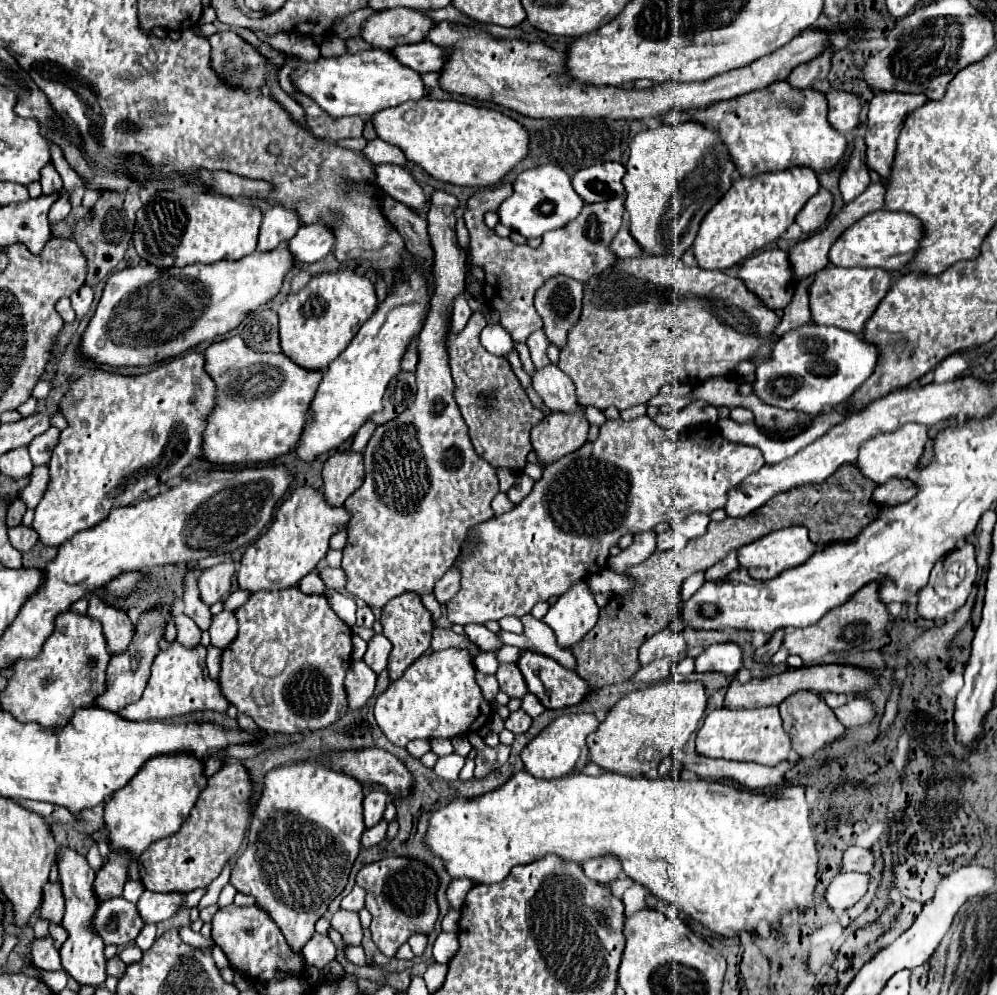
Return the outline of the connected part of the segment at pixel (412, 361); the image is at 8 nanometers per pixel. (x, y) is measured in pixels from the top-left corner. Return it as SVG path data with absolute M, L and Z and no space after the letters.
M413 340L413 342L411 342L411 346L407 348L405 356L403 356L401 368L403 368L403 370L407 370L407 372L415 372L415 368L417 368L417 360L419 360L417 356L419 356L419 352L417 352L417 340Z

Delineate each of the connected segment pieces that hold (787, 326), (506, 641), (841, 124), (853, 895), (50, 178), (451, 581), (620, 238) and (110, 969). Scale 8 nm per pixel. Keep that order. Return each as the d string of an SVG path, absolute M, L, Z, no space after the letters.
M815 274L803 278L799 284L795 284L793 300L789 302L787 310L783 310L783 320L775 328L779 336L783 336L787 330L791 330L795 326L803 326L803 324L813 322L811 320L811 308L809 308L809 286L811 286L813 278L815 278Z
M525 614L521 618L525 632L523 634L514 634L500 630L497 634L504 645L517 646L521 650L535 650L541 652L545 656L555 658L561 666L565 666L567 670L577 670L577 662L575 656L569 650L561 650L555 642L555 634L551 632L549 626L545 626L545 622L533 618L531 614Z
M831 90L825 94L829 102L829 122L841 132L849 134L859 124L859 112L861 102L855 98L857 94L845 92L845 90Z
M841 872L833 878L833 882L827 888L827 904L835 910L843 910L859 902L867 888L869 888L871 876L867 872Z
M49 162L49 164L41 170L41 186L43 186L43 194L53 194L53 192L61 192L61 190L63 190L61 176L57 174L53 162Z
M453 566L435 586L435 598L439 600L439 604L447 604L461 588L461 574L459 574L459 568Z
M627 222L621 226L619 234L615 236L613 244L611 244L611 250L619 256L619 258L637 258L637 256L645 256L647 252L635 242L635 238L631 238L631 232L629 232L629 226Z
M113 956L111 960L107 960L107 974L109 976L115 976L115 978L121 978L127 970L127 964L119 958L119 956Z

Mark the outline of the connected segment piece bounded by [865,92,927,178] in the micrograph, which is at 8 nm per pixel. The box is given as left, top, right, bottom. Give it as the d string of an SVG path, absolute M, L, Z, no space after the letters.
M877 92L869 104L869 120L867 120L867 134L865 134L865 142L867 142L867 164L871 170L879 172L881 178L889 178L891 174L891 166L895 160L895 150L897 150L897 138L899 132L903 128L905 118L917 110L919 106L923 106L927 102L927 98L923 98L923 94L903 94L903 92Z

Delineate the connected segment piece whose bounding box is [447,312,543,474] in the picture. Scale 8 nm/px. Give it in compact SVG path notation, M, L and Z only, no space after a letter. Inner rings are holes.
M483 312L473 314L469 324L465 326L463 332L453 334L449 330L449 340L447 340L447 350L451 358L451 374L455 380L455 398L461 408L461 414L469 426L471 442L475 450L493 466L493 468L509 468L519 474L523 472L527 464L527 454L531 450L531 428L537 426L543 420L543 412L537 410L531 400L527 398L521 382L513 374L511 364L507 358L499 358L489 354L481 342L479 334L487 326L487 318ZM479 394L497 394L497 406L493 410L487 408L487 402L479 402Z

